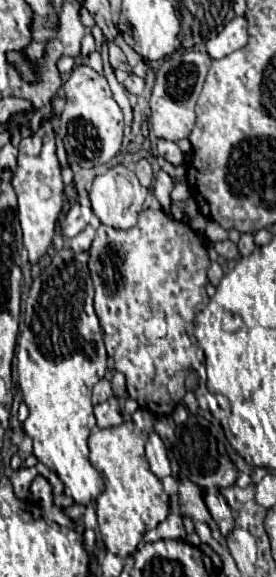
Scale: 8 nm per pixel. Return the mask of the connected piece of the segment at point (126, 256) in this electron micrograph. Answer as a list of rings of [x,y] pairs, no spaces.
[[[143,209],[139,213],[139,223],[127,231],[119,231],[107,225],[99,225],[95,239],[91,243],[91,259],[89,259],[89,269],[91,269],[91,279],[93,279],[93,287],[95,287],[95,313],[101,321],[101,329],[103,329],[103,339],[105,339],[105,347],[107,353],[115,359],[115,369],[121,371],[127,377],[127,393],[131,399],[135,399],[139,403],[141,409],[149,409],[153,415],[157,417],[165,417],[171,415],[175,405],[183,399],[185,395],[185,377],[191,371],[191,359],[197,359],[196,353],[199,348],[198,342],[193,334],[193,326],[195,315],[199,311],[203,311],[203,307],[207,307],[209,297],[205,293],[207,287],[207,267],[209,267],[209,257],[207,257],[207,249],[203,247],[201,239],[195,235],[195,231],[181,223],[175,221],[171,217],[167,217],[161,209]]]

